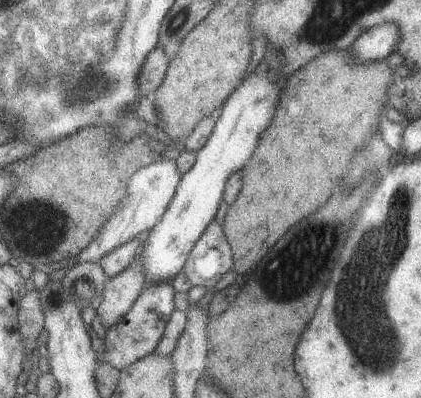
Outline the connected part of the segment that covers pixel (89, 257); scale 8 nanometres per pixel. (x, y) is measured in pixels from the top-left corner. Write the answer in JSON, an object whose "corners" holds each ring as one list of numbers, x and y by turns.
{"corners":[[164,156,147,168,143,168,141,172,133,180,129,186,129,196,123,200,121,208,117,210,114,217,105,225,101,230,101,234,95,239,89,248,86,248,79,256,73,261,74,265,83,264,83,262,96,262,100,263,107,254,111,254,113,250,133,242,137,237,150,234,152,230,159,224,169,206,173,202,179,190,181,181,183,180,181,168,179,168,178,159,173,160]]}

